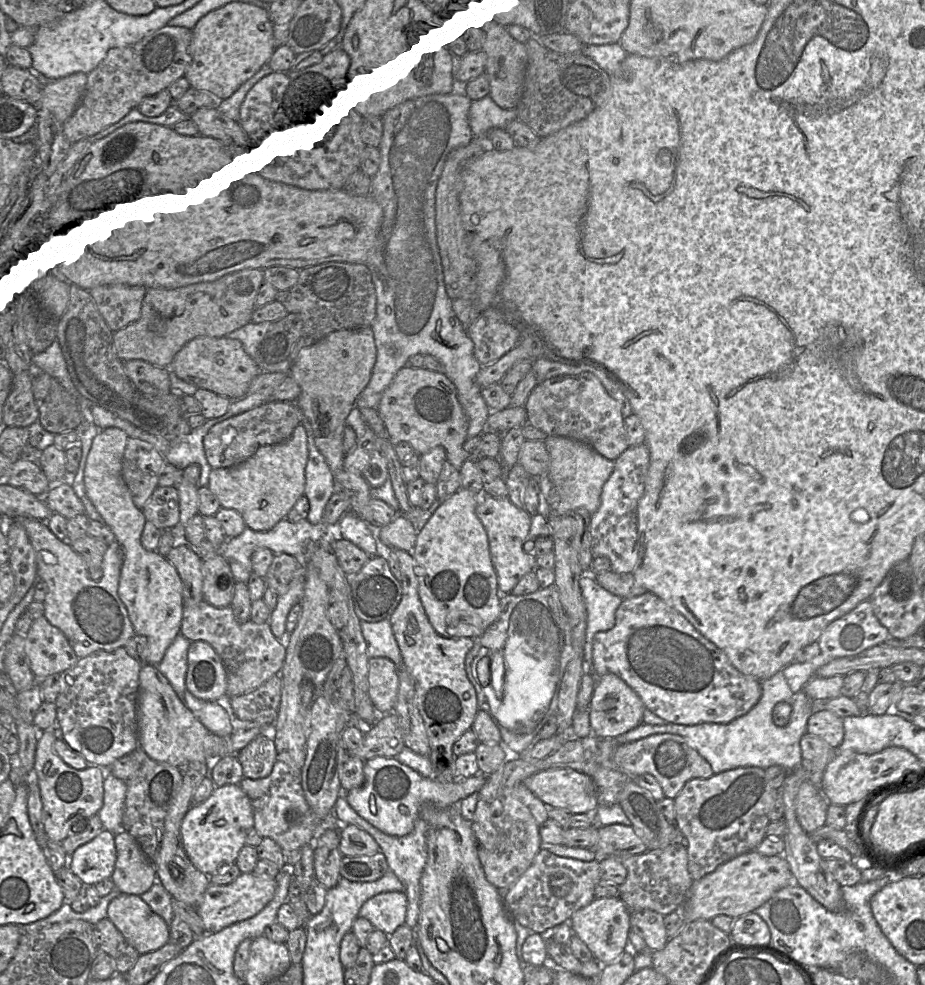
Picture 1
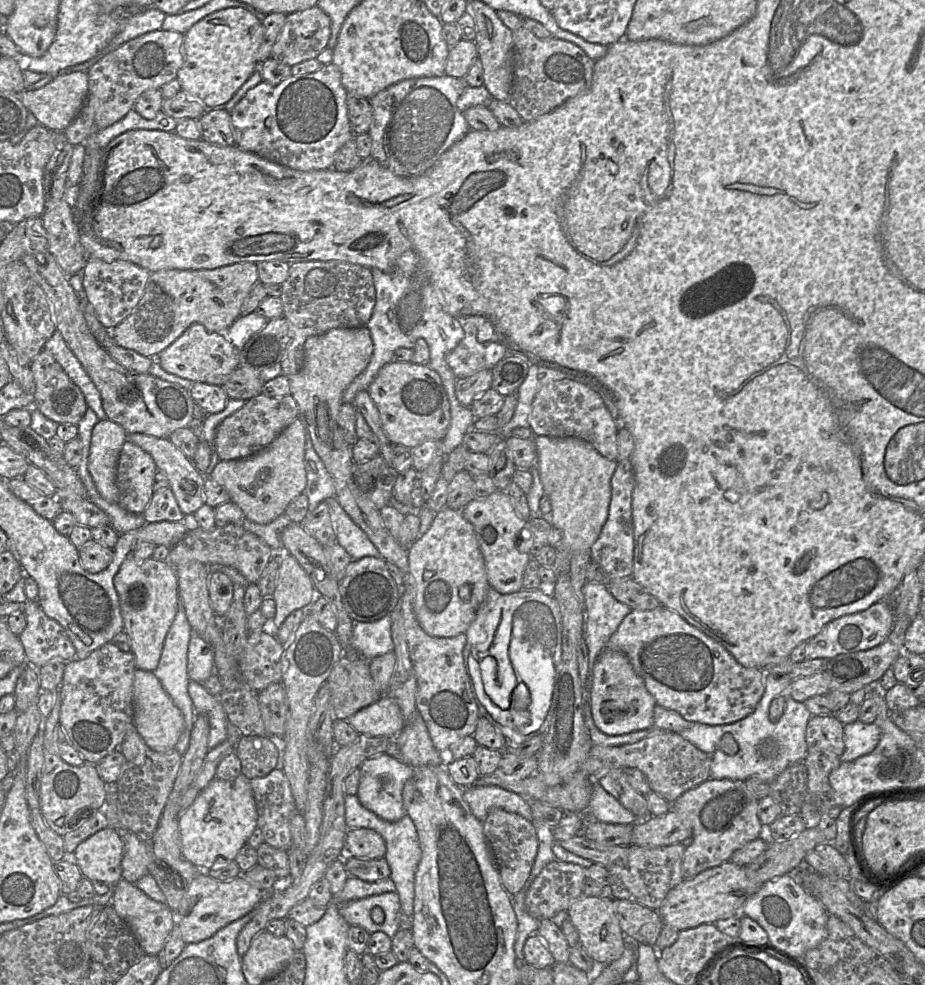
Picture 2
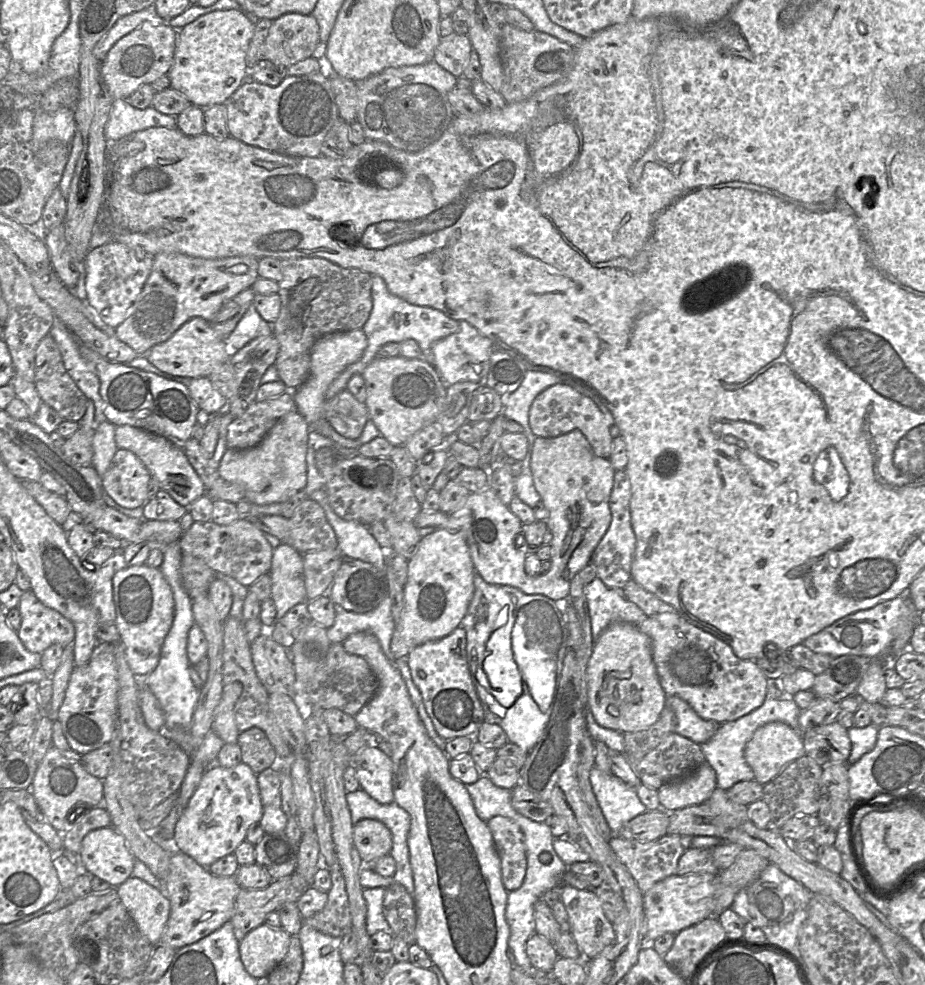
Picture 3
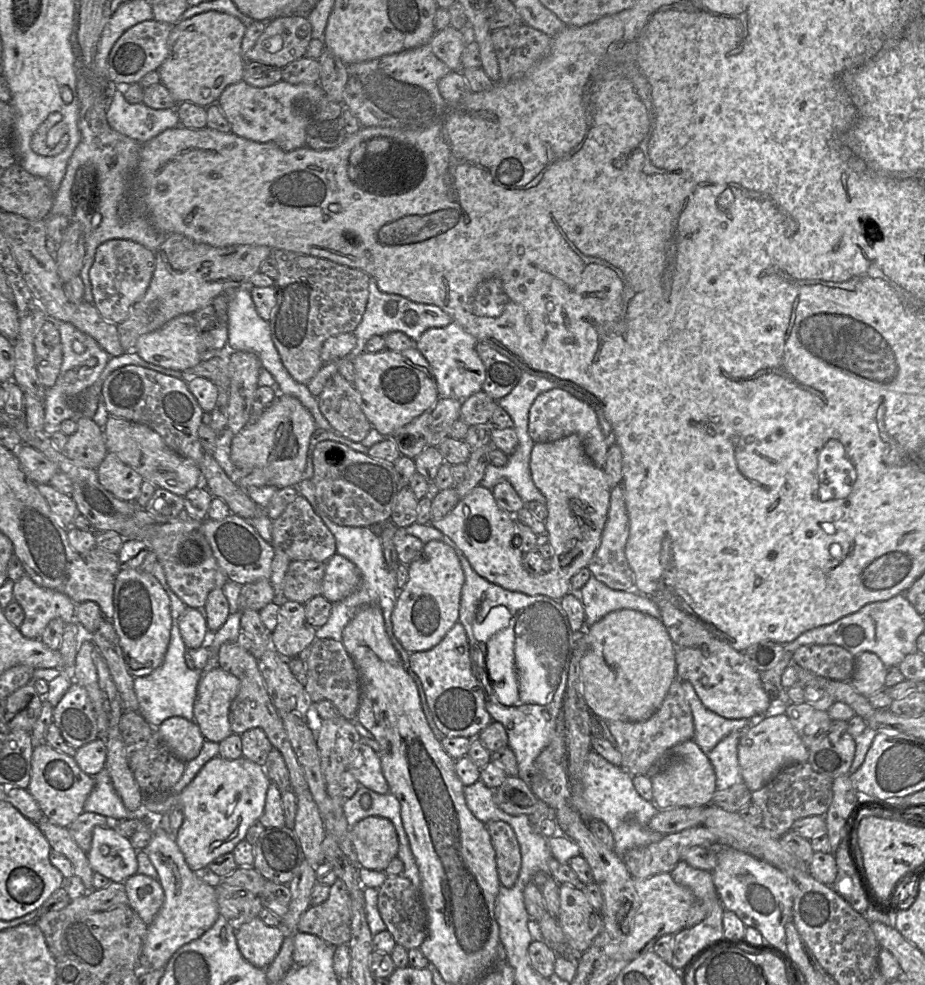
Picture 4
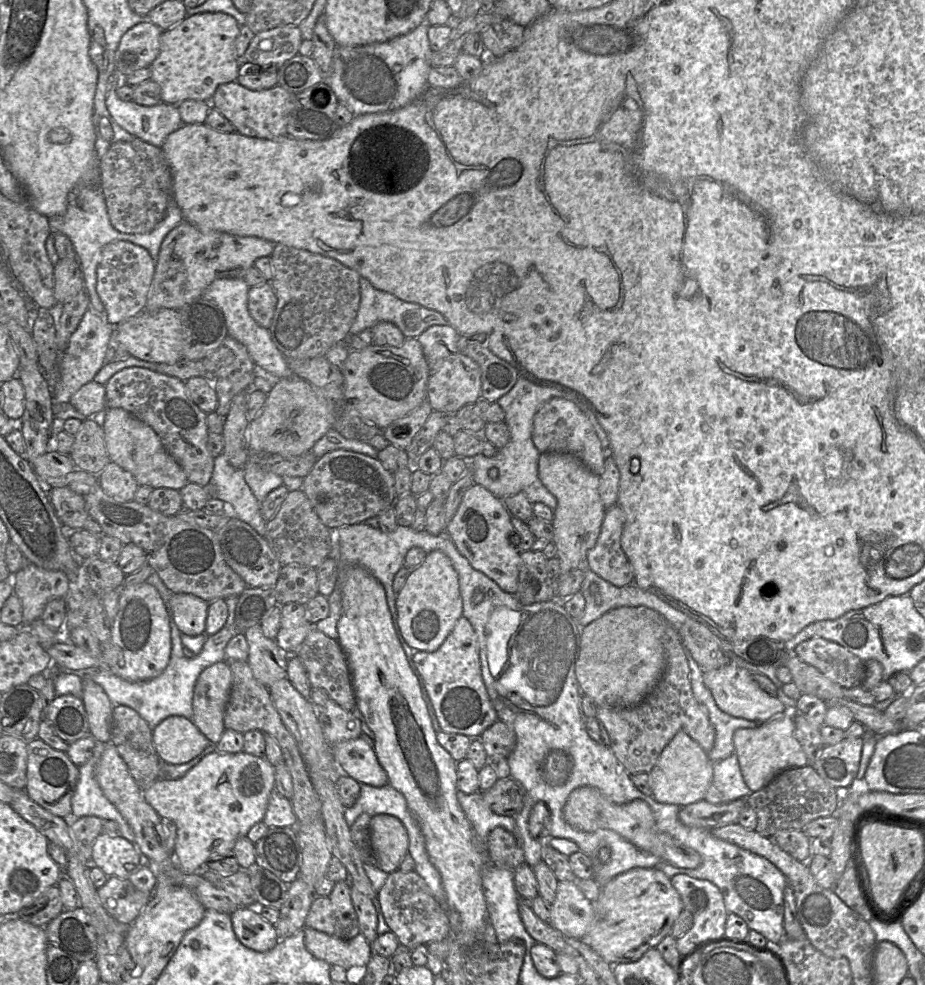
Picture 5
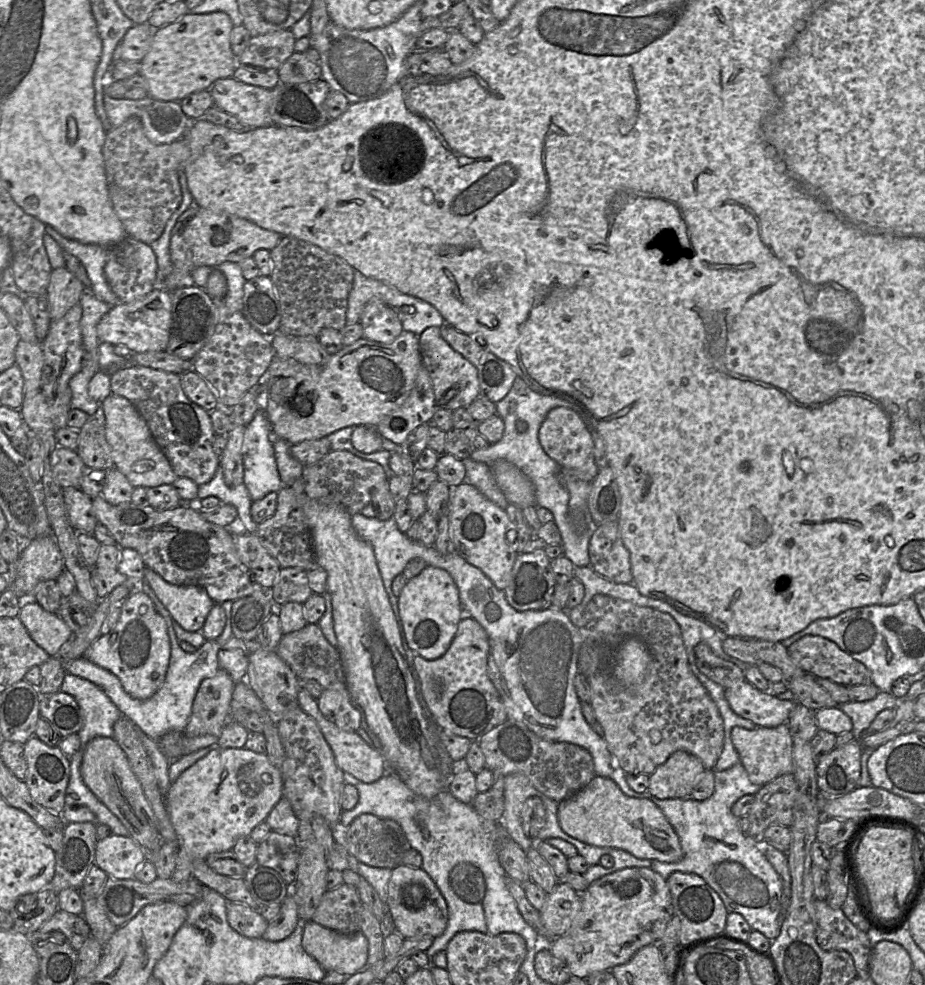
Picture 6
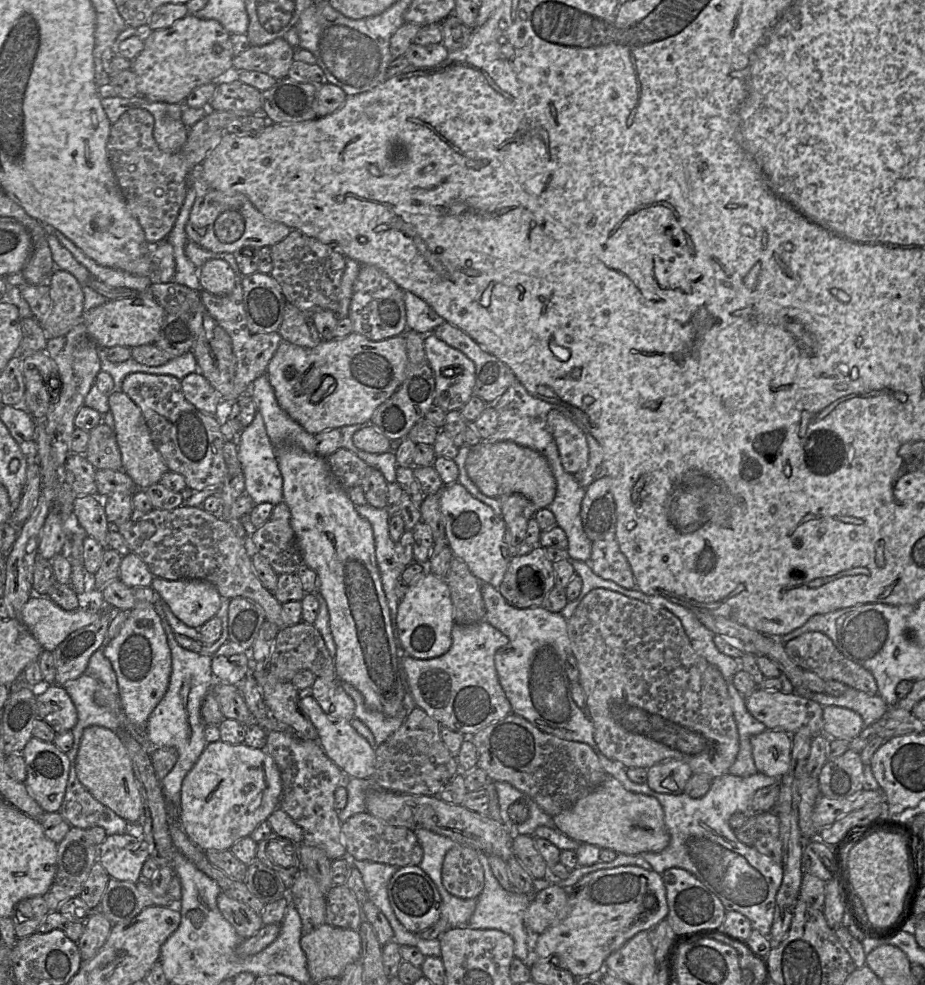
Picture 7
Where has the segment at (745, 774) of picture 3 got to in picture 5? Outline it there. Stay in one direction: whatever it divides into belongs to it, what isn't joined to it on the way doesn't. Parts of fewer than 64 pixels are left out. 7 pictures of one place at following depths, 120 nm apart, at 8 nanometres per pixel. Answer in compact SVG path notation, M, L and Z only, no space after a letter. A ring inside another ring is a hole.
M735 753L724 760L713 763L713 784L721 793L724 803L746 799L753 793L743 779Z

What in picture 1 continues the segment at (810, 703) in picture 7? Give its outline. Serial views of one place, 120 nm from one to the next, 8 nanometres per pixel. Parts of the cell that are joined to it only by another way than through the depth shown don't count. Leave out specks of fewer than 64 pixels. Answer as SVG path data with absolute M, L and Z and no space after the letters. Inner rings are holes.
M651 592L623 599L616 611L615 626L594 635L592 661L597 678L608 673L619 676L639 695L647 709L673 724L727 724L748 713L762 694L761 681L738 671L721 649L697 631L681 613Z

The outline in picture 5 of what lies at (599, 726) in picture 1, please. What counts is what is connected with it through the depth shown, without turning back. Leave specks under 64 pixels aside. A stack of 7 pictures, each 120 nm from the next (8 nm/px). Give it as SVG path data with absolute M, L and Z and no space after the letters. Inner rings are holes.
M622 606L615 608L605 613L598 619L592 621L590 624L585 626L581 630L580 636L580 653L576 661L576 678L581 690L581 694L589 696L597 706L607 706L607 707L632 707L643 702L655 689L658 682L660 681L664 668L665 668L665 650L662 642L662 637L666 628L666 623L668 623L663 616L646 606Z

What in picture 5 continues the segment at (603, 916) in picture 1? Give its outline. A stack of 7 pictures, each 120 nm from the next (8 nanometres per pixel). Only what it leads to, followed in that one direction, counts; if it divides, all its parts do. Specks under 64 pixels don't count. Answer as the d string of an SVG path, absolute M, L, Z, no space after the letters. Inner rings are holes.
M559 881L555 900L551 904L549 924L565 936L581 939L590 930L592 920L592 902L584 896L576 883L569 881Z

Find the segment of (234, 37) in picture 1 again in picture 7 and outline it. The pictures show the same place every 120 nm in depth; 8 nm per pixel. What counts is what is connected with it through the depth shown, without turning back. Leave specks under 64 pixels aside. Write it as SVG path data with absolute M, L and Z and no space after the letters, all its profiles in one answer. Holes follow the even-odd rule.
M191 13L176 20L169 27L151 30L143 36L144 48L132 60L130 68L137 76L138 95L150 101L184 103L194 88L213 82L215 78L233 66L234 53L230 35L217 20L199 18Z

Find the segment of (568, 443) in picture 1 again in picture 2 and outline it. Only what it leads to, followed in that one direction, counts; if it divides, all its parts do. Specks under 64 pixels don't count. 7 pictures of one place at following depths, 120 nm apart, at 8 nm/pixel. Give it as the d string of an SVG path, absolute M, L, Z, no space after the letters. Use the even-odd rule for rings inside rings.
M534 435L533 439L540 480L544 494L548 496L552 506L550 522L562 534L559 545L554 547L554 569L557 573L569 573L573 554L590 551L607 520L611 500L611 477L617 461L608 460L590 443L577 437Z

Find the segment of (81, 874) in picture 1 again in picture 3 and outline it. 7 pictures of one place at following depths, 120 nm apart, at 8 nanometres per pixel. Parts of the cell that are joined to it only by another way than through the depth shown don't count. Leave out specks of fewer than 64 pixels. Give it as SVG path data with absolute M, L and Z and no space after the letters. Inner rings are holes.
M112 825L90 831L82 841L78 854L78 864L82 871L90 876L96 876L112 887L117 887L131 877L135 857L130 851L124 836Z

